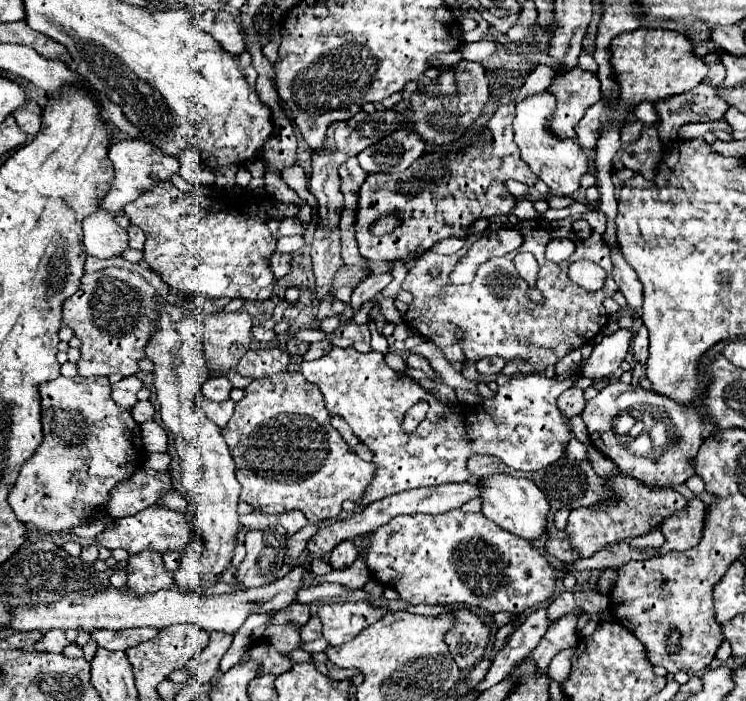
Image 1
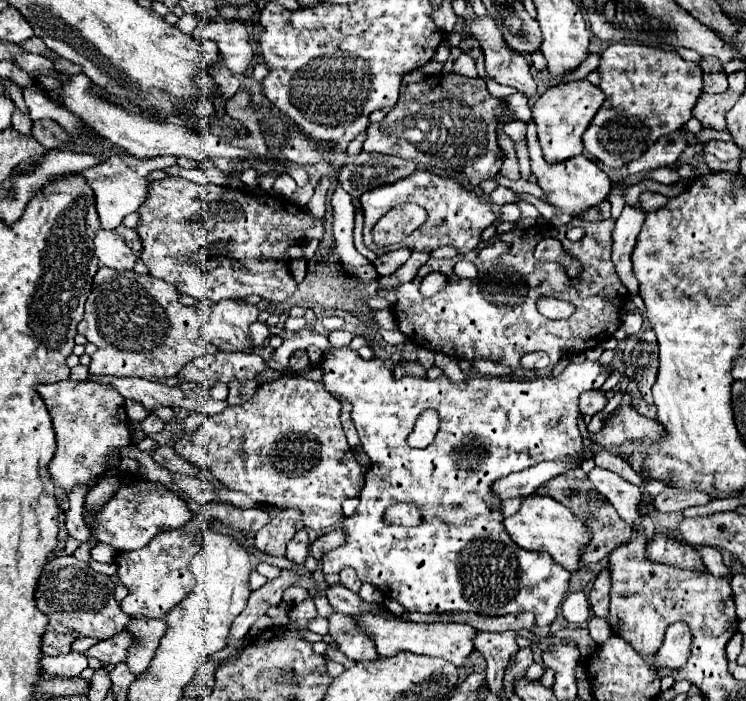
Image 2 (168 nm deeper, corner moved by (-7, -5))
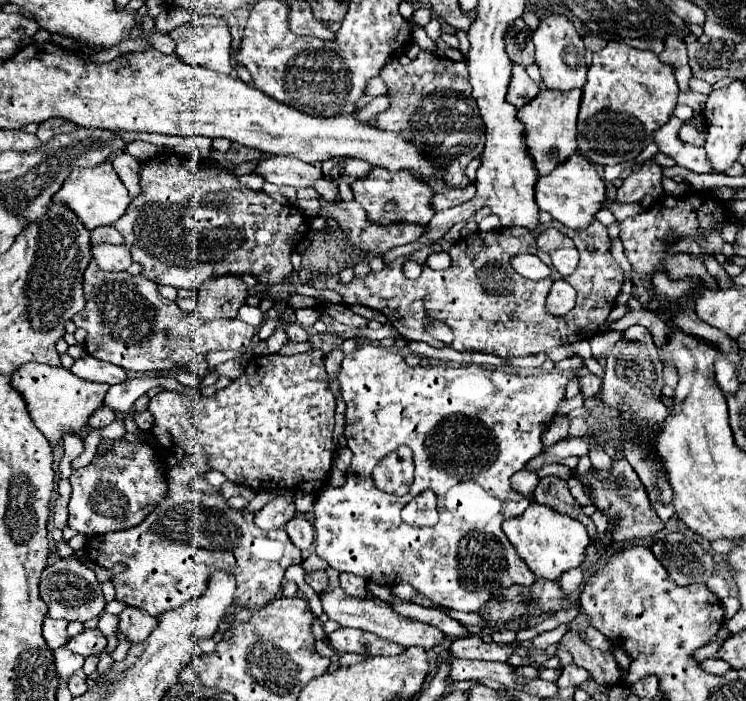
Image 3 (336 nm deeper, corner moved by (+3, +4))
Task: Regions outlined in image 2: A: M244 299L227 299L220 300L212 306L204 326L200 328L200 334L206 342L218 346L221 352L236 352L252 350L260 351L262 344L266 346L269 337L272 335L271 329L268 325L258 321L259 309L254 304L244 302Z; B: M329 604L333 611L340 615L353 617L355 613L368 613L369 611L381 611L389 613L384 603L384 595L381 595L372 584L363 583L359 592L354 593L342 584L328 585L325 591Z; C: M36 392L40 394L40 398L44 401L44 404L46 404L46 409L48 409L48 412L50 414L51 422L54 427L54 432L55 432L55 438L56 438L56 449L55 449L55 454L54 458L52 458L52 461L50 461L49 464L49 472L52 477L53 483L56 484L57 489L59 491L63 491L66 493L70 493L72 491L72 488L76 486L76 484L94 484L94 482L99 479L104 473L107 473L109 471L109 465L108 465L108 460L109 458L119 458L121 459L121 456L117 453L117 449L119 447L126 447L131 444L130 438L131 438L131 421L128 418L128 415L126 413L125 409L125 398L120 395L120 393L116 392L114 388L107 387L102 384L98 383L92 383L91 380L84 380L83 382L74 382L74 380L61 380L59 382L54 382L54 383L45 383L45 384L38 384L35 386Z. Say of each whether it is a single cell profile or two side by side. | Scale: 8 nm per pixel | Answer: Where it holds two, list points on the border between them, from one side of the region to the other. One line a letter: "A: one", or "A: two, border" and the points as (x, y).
A: two, border (257, 321), (254, 321), (248, 327), (249, 346), (252, 349)
B: two, border (357, 593), (363, 601), (382, 604)
C: one

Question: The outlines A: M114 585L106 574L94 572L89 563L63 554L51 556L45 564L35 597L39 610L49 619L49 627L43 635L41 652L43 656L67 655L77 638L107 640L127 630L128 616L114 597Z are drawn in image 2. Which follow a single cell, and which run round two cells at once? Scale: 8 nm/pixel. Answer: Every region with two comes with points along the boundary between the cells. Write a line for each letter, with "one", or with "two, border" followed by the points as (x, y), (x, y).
A: two, border (49, 627), (59, 633), (71, 633), (76, 638)

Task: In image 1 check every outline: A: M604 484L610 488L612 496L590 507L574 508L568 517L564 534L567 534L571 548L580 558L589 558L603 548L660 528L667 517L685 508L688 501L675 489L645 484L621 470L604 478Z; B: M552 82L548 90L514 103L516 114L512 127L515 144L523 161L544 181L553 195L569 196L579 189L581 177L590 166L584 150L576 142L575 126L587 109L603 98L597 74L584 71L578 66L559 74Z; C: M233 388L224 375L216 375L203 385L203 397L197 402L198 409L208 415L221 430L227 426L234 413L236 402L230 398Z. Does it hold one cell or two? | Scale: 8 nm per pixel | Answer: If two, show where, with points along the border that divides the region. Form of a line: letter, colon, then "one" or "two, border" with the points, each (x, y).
A: one
B: two, border (548, 90), (556, 99), (556, 105), (555, 113), (547, 125), (555, 134), (575, 140)
C: two, border (203, 397), (216, 402), (229, 399)

